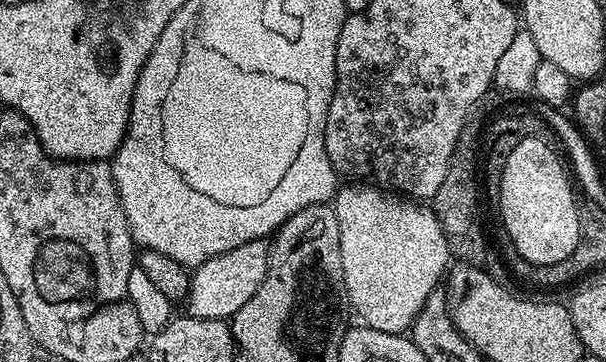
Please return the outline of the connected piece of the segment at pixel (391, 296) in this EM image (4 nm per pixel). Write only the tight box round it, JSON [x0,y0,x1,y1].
[332,184,451,334]

